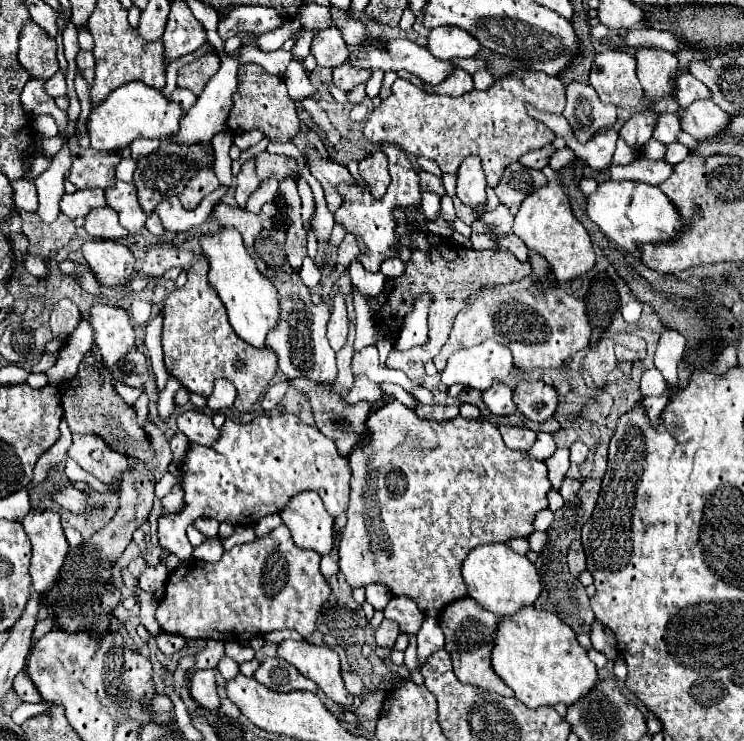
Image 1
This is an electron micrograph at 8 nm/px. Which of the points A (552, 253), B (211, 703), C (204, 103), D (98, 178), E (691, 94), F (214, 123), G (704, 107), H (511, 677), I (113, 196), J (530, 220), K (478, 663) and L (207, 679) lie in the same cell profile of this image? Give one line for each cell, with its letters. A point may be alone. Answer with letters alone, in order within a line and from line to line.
A J
B L
C F
D
E
G
H
I
K

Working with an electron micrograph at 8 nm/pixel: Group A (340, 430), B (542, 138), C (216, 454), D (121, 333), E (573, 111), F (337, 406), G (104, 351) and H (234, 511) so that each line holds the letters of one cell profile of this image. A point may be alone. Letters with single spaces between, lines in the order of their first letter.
A F
B
C H
D G
E

